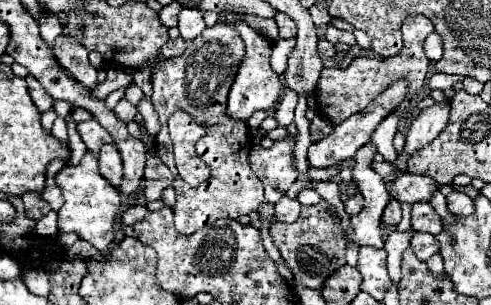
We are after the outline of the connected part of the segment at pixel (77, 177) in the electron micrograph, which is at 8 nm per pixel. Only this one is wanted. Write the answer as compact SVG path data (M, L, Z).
M86 152L78 166L62 168L56 174L56 184L64 194L64 206L58 210L58 230L76 232L80 238L94 244L100 252L106 252L114 242L114 218L122 206L122 200L120 192L98 172L98 160Z

